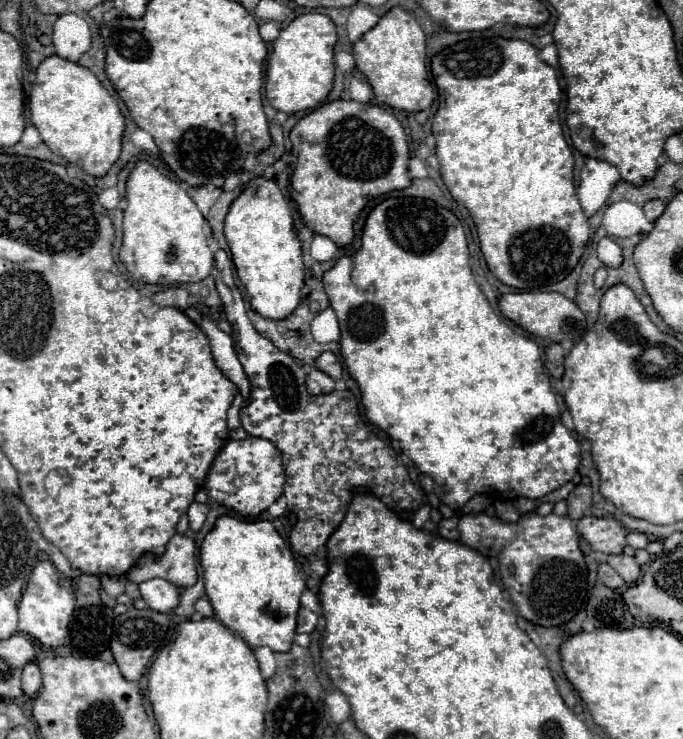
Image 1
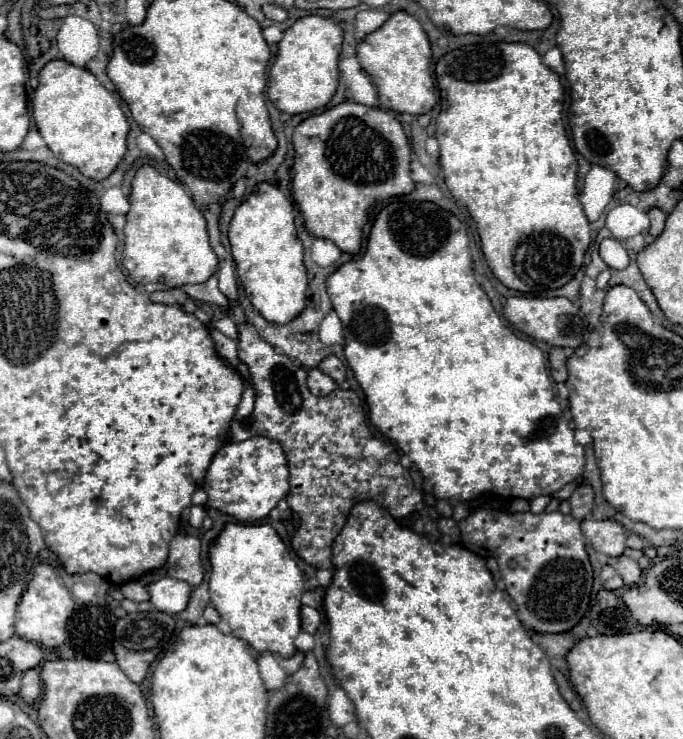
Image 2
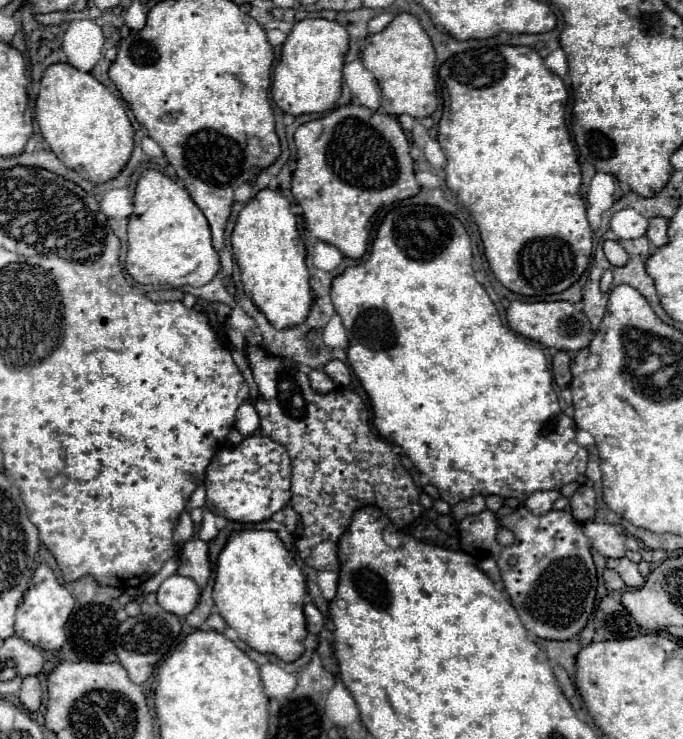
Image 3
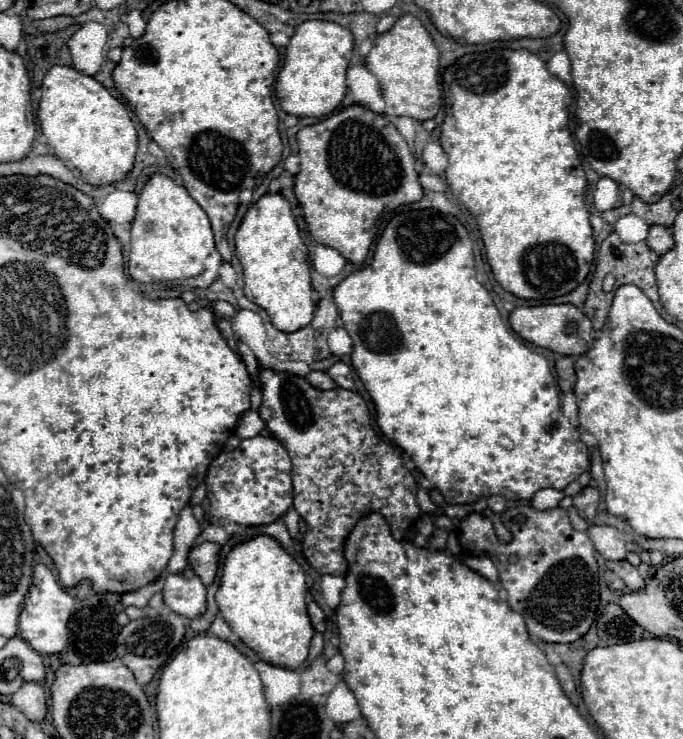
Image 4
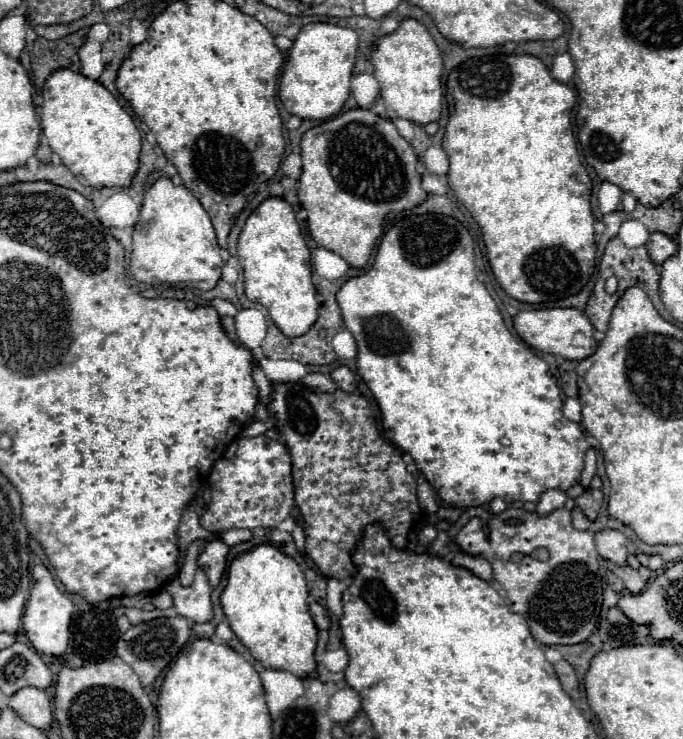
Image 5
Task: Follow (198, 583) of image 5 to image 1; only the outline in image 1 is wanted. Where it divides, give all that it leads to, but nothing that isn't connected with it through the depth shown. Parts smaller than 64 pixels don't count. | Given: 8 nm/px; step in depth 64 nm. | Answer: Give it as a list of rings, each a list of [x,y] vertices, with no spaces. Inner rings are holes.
[[[152,578],[152,580],[140,582],[138,590],[144,602],[156,612],[170,612],[172,608],[176,608],[178,596],[180,596],[180,588],[170,584],[164,578]]]

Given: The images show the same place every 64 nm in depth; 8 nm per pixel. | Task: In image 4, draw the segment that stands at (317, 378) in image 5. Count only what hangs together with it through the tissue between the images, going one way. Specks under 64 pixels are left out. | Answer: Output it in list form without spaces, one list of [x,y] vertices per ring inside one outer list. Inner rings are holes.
[[[310,372],[310,374],[306,376],[306,380],[308,380],[314,388],[318,388],[318,390],[332,390],[332,388],[336,386],[326,372]]]

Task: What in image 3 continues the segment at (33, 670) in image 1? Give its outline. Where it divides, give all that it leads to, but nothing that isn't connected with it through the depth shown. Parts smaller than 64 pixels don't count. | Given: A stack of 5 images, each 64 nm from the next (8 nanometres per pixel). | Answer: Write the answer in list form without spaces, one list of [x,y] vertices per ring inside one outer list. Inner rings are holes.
[[[26,676],[22,680],[22,688],[20,688],[20,702],[28,708],[28,710],[38,710],[40,702],[42,702],[42,684],[38,676]]]

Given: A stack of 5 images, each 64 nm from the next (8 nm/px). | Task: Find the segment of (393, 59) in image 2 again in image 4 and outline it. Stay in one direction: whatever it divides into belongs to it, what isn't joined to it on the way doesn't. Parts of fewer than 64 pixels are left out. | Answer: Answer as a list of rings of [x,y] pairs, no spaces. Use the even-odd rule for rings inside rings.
[[[404,14],[396,24],[374,38],[374,46],[366,56],[366,68],[378,78],[386,102],[386,116],[410,116],[414,120],[434,118],[440,110],[438,86],[438,50],[422,26],[422,22]]]

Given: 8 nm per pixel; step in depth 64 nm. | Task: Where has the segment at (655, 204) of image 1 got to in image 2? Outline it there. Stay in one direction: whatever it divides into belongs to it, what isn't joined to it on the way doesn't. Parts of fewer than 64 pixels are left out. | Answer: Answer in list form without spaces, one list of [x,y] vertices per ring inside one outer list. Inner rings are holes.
[[[658,206],[648,210],[648,218],[652,222],[652,226],[650,226],[650,234],[652,236],[658,236],[660,228],[664,228],[664,216],[666,216],[666,212],[662,208],[658,208]]]

